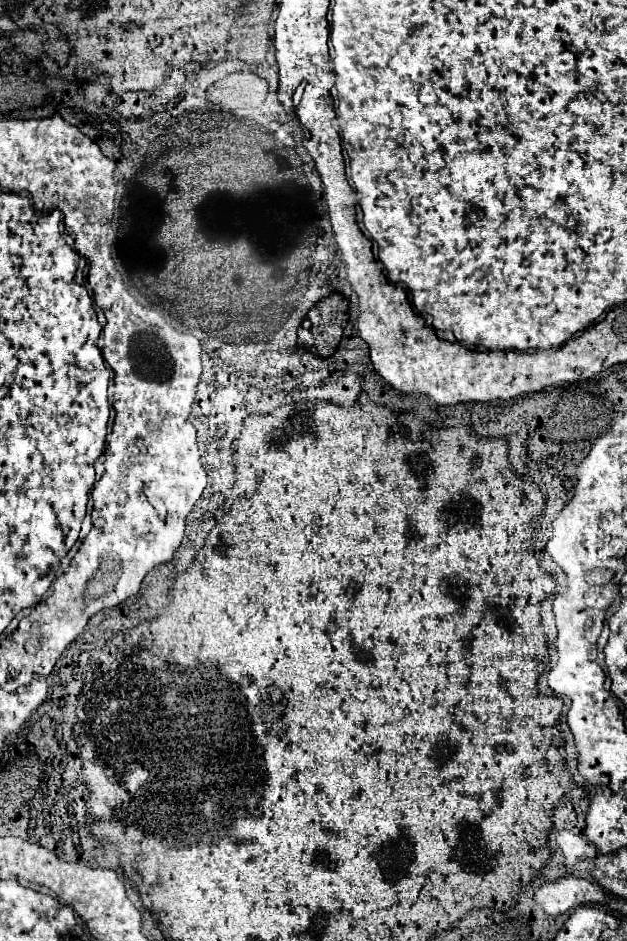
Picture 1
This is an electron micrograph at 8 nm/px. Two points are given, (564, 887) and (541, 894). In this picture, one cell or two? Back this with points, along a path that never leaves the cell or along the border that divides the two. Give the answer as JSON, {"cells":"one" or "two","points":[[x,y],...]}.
{"cells":"one","points":[[552,892]]}

